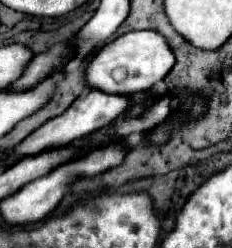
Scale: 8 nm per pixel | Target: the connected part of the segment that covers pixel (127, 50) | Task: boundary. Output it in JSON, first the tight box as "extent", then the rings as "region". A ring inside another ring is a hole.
{"extent":[87,30,175,94],"region":[[[143,30],[129,32],[103,46],[87,66],[87,84],[113,94],[135,94],[153,88],[161,82],[175,64],[175,54],[161,32]]]}

